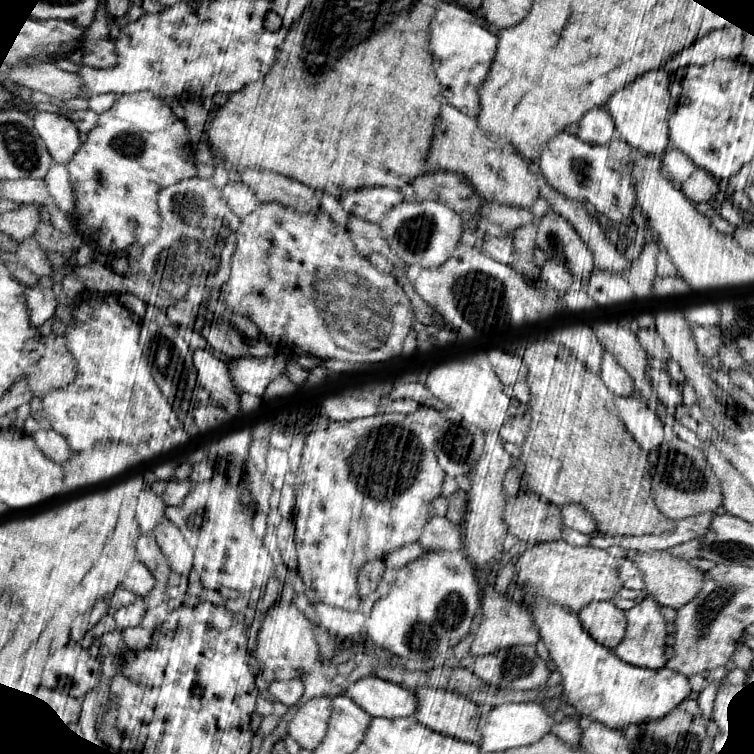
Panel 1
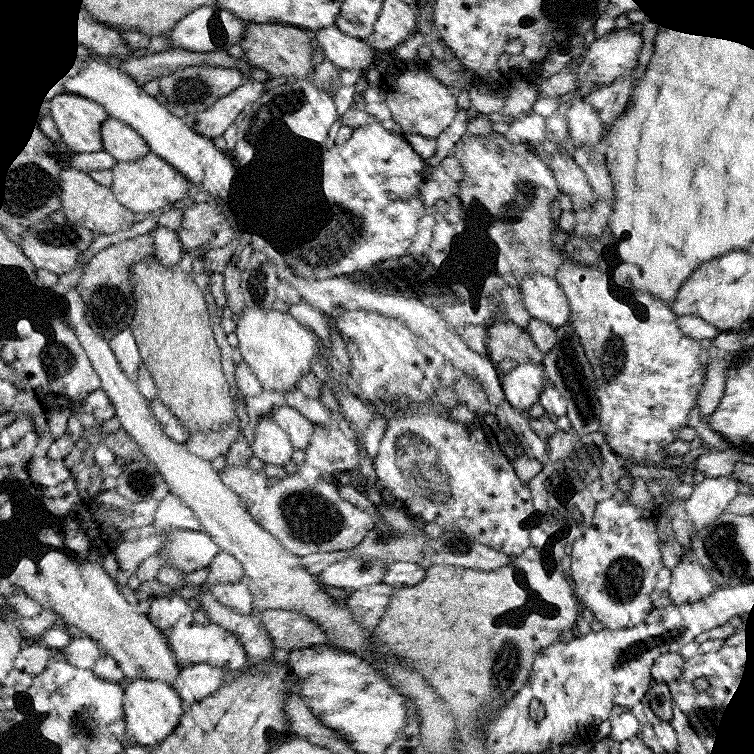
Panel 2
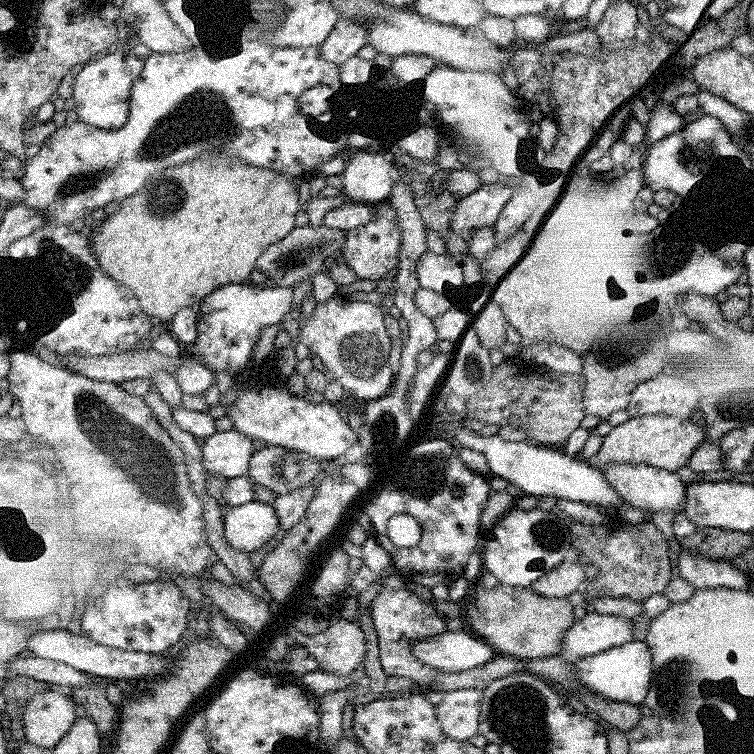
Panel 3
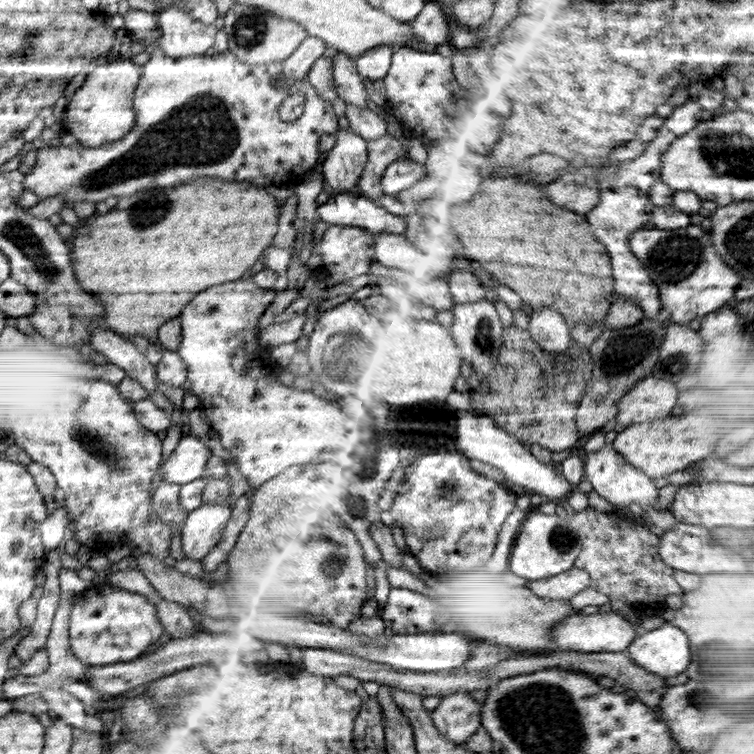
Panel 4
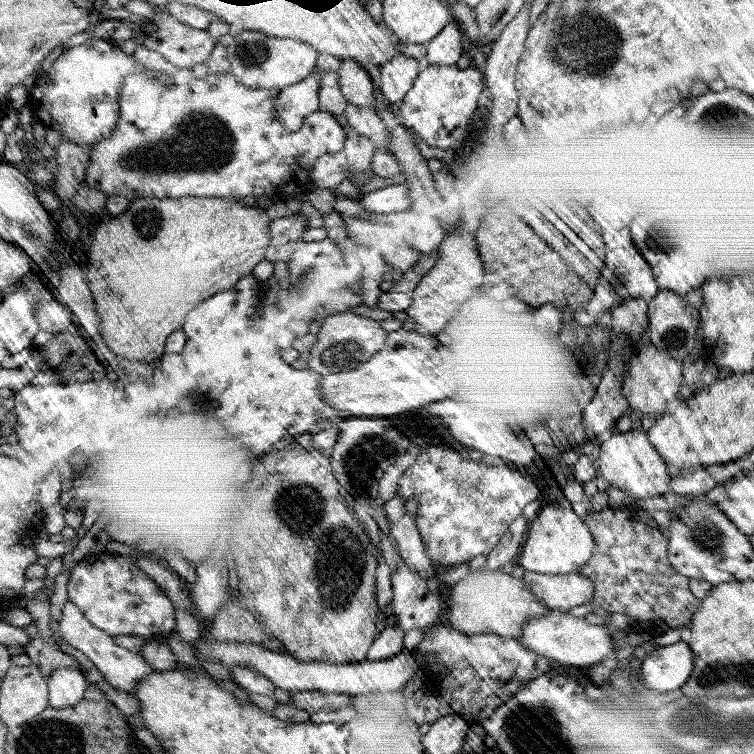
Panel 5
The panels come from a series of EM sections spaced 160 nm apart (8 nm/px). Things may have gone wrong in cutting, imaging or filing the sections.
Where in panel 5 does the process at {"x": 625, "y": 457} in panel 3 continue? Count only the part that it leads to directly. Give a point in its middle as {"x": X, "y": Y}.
{"x": 733, "y": 417}

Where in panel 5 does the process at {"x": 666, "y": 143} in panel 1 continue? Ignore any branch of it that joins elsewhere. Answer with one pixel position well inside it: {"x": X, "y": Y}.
{"x": 416, "y": 16}

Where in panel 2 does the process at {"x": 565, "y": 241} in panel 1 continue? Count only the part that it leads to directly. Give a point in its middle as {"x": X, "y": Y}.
{"x": 233, "y": 593}

